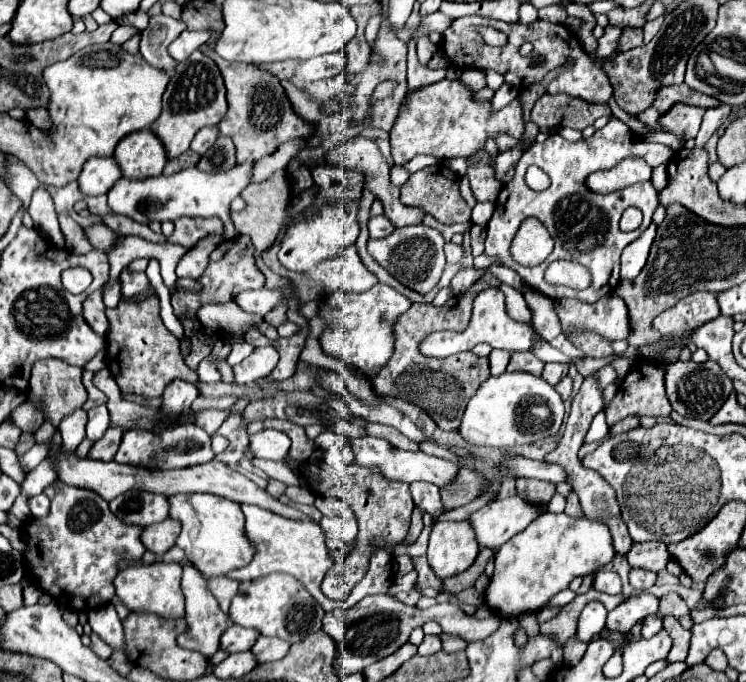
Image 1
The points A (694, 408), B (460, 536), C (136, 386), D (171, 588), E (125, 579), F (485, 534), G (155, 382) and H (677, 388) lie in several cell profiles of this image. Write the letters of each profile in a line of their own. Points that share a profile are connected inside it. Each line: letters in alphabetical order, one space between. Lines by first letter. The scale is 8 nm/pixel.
A H
B
C G
D E
F

